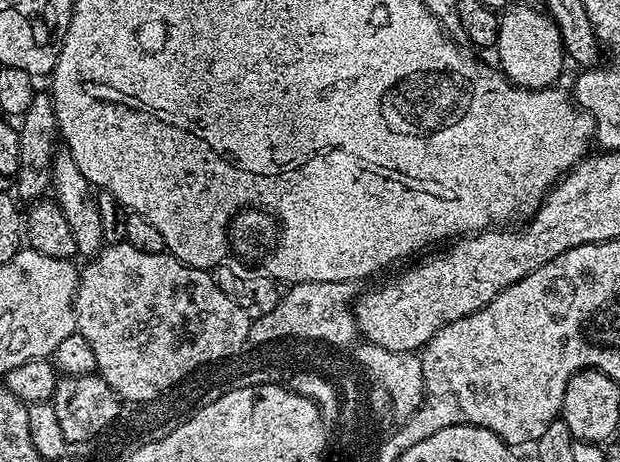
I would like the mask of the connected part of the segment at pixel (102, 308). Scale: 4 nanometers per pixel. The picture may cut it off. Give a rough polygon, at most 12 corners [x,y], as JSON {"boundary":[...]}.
{"boundary":[[126,240],[79,270],[75,329],[130,401],[235,350],[208,271]]}

